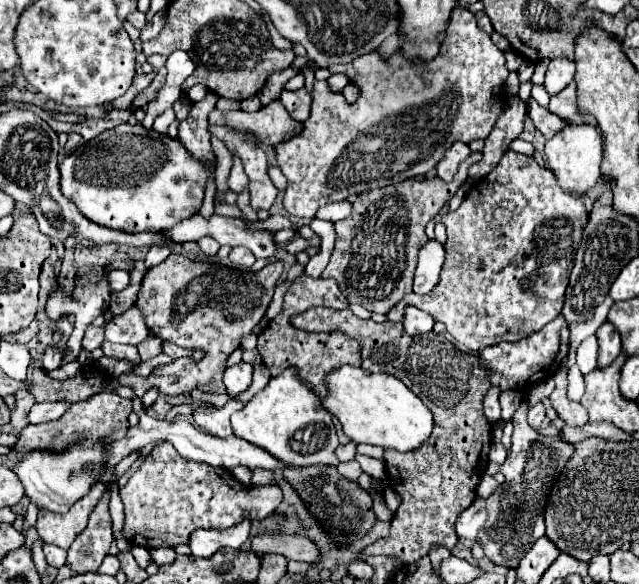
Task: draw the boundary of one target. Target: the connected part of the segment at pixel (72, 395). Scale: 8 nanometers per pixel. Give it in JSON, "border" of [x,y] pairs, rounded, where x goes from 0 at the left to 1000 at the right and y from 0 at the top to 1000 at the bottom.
{"border":[[[56,618],[53,622],[53,652],[44,659],[44,670],[53,676],[53,683],[59,690],[69,690],[69,687],[119,690],[119,687],[128,687],[156,670],[178,670],[200,683],[213,680],[207,663],[191,659],[185,646],[172,646],[150,622],[128,628],[125,639],[110,649],[91,652],[72,639],[72,632],[66,628],[63,618]]]}

